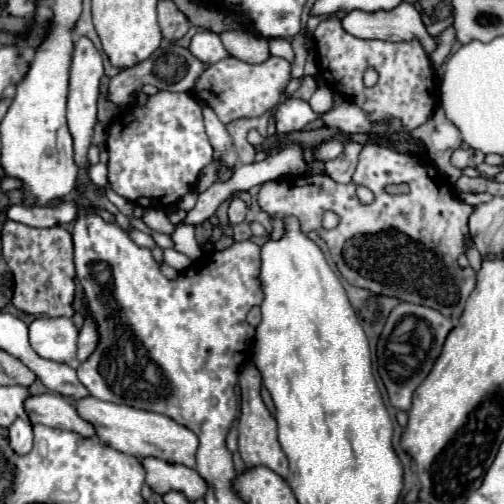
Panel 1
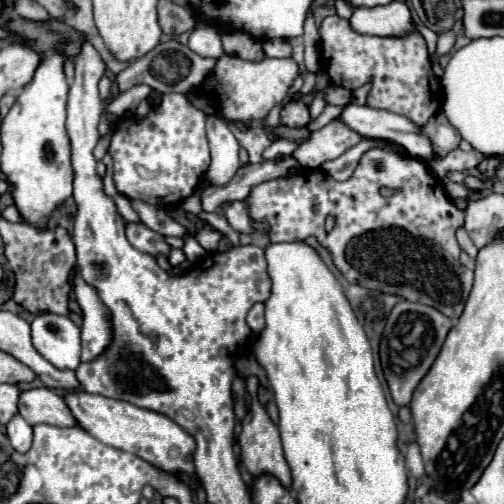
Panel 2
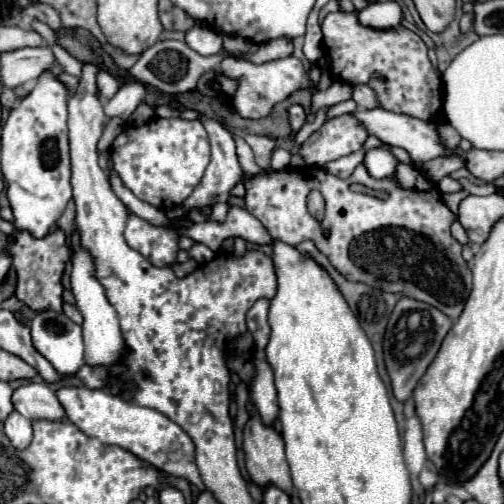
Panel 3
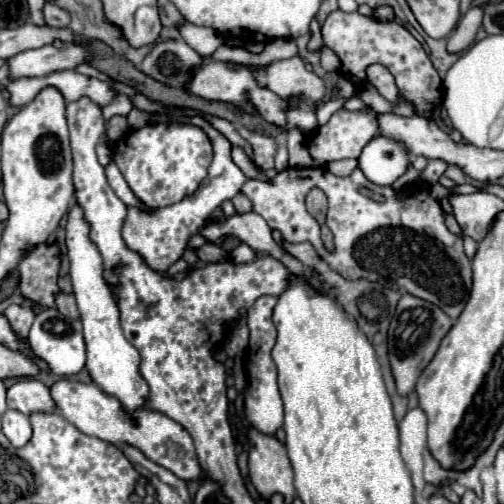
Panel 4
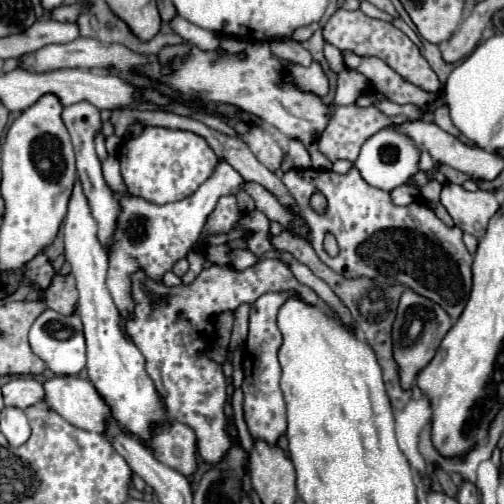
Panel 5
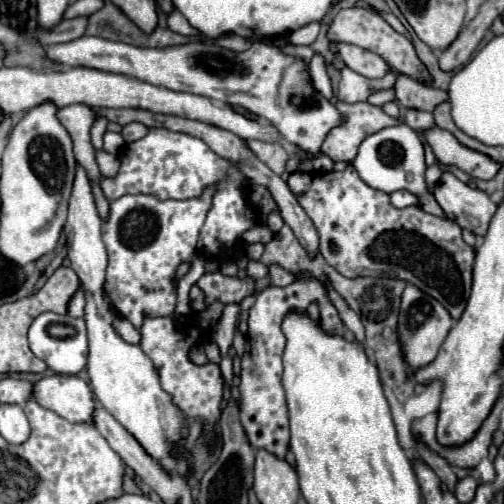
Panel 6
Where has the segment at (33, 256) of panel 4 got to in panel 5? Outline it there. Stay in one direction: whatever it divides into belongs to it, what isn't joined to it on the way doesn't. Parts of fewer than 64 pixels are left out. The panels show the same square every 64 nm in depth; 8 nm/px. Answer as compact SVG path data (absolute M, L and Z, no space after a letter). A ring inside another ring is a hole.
M38 254L32 262L26 264L28 266L28 278L30 282L36 286L36 288L46 288L50 282L52 282L52 276L54 276L54 270L48 262L48 258L44 254Z

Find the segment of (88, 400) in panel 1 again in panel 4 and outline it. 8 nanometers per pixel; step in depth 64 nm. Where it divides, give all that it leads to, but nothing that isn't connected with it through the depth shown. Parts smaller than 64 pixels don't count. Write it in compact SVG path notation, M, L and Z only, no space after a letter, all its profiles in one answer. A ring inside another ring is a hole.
M58 380L50 386L52 400L56 404L56 410L74 424L84 434L96 436L100 440L106 440L110 444L132 444L140 448L152 462L172 470L182 480L196 480L200 474L200 464L196 458L192 436L174 420L168 416L154 412L154 410L138 410L134 414L136 422L130 422L130 416L122 410L120 402L114 396L108 396L102 392L96 384L84 384L78 380Z

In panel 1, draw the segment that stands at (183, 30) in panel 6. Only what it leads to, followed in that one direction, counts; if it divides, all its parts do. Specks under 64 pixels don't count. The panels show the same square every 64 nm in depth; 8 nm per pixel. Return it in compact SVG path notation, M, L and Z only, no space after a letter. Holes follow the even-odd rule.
M210 30L198 32L198 34L192 36L190 52L192 52L198 60L202 60L202 62L206 62L206 64L214 64L214 62L218 62L218 60L222 60L222 58L228 56L226 48L224 48L222 42L220 42L220 36L218 36L216 32L210 32Z

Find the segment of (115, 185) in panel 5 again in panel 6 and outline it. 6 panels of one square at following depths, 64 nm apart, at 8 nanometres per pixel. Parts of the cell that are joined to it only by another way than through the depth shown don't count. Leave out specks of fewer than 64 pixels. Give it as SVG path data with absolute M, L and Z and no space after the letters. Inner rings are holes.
M96 150L96 164L102 176L114 176L120 168L120 162L114 154L108 154L104 150Z

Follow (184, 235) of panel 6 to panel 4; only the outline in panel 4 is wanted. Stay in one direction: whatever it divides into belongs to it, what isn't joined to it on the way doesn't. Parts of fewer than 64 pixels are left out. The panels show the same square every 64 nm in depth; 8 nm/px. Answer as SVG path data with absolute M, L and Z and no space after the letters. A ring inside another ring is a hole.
M168 106L165 114L178 118L182 122L196 124L200 126L212 140L212 146L214 146L214 160L212 160L212 166L208 170L208 176L204 178L204 182L198 186L198 190L184 198L182 202L176 202L172 206L166 206L166 208L154 208L154 210L144 210L144 208L134 208L134 206L128 206L128 214L126 214L126 220L124 220L124 226L122 226L122 238L126 242L126 246L134 252L138 252L142 256L142 260L156 272L166 272L176 260L182 258L186 246L188 246L188 240L190 236L198 234L198 230L210 220L210 214L224 202L224 200L232 200L246 176L242 174L242 170L232 162L230 158L230 148L232 144L228 142L226 136L222 136L218 130L214 130L208 122L204 122L200 116L184 116L181 109L174 106Z

